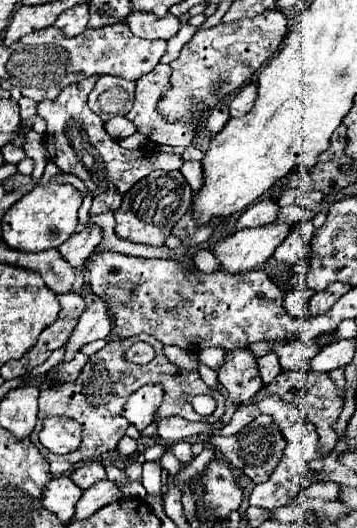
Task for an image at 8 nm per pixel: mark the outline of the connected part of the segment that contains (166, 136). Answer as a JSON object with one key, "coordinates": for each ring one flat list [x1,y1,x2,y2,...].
{"coordinates":[[157,65,151,73,143,75,139,81,137,81,137,89,135,89,135,99,133,99,133,107,131,111,125,115,139,133,143,133,147,139,151,139,153,143,159,143,159,145,171,145,171,147,187,147,191,145,193,141,193,127,197,125,199,117,201,117,201,105,195,107,195,111,191,113,191,119,189,121,179,121,179,123,167,123,159,113,157,113,157,103,161,99,161,95,165,95,171,85,169,85,169,77,171,77,171,67,169,65]]}

